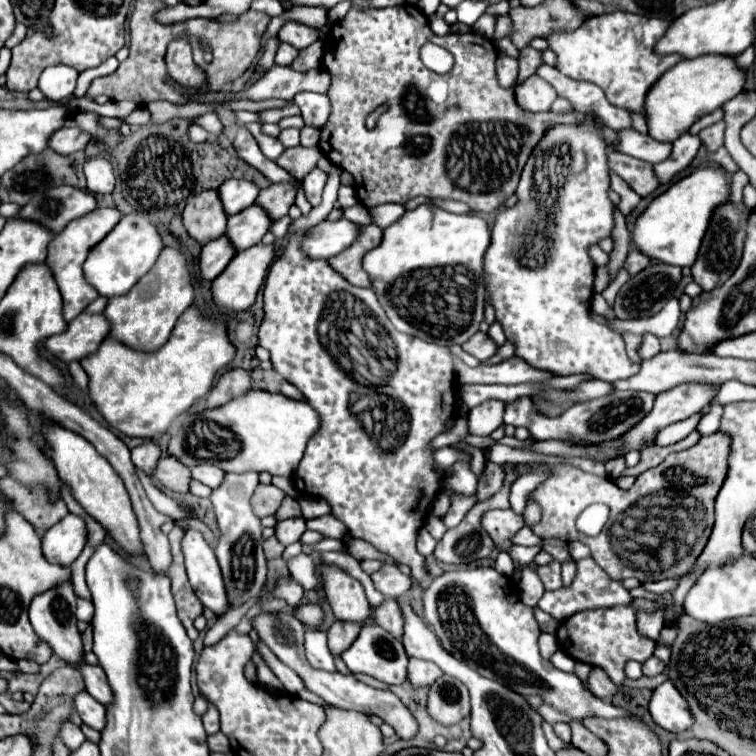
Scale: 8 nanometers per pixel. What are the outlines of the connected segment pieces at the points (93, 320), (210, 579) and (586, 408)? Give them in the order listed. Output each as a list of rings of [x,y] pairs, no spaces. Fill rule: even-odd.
[[[79,314],[67,324],[65,332],[47,338],[45,348],[57,360],[69,364],[97,352],[107,332],[109,324],[101,314]]]
[[[185,530],[183,554],[185,554],[189,582],[195,594],[199,596],[199,600],[215,614],[225,614],[225,610],[231,604],[223,586],[221,568],[215,558],[215,552],[203,540],[201,532]]]
[[[613,392],[605,398],[597,398],[593,402],[585,404],[573,404],[569,410],[565,410],[559,418],[547,418],[541,412],[535,410],[533,402],[529,396],[521,396],[513,402],[505,402],[505,422],[511,426],[525,426],[533,438],[545,440],[545,438],[555,438],[555,440],[579,440],[579,442],[589,442],[589,444],[601,444],[607,440],[613,440],[621,434],[625,434],[629,428],[633,428],[645,414],[653,408],[655,394],[649,392]]]

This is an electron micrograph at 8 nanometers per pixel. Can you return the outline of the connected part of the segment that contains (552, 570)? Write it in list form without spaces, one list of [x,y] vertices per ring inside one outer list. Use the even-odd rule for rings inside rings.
[[[561,564],[559,566],[537,566],[537,574],[545,586],[545,590],[557,590],[563,586],[561,579]]]

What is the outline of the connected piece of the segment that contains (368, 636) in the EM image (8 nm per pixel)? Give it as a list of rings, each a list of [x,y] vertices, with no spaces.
[[[373,618],[365,620],[365,626],[361,626],[359,636],[347,650],[341,652],[341,658],[351,672],[369,674],[389,686],[403,684],[403,680],[407,678],[407,654],[405,654],[401,640],[393,638],[393,634],[387,632],[385,628],[381,628],[377,622],[373,622]]]

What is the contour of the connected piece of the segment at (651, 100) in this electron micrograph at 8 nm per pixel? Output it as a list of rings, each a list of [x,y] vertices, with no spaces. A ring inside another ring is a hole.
[[[691,58],[677,62],[671,70],[661,76],[655,86],[647,92],[645,114],[649,134],[659,142],[673,142],[685,134],[697,118],[717,110],[727,100],[735,98],[745,84],[745,72],[735,66],[733,58]]]

